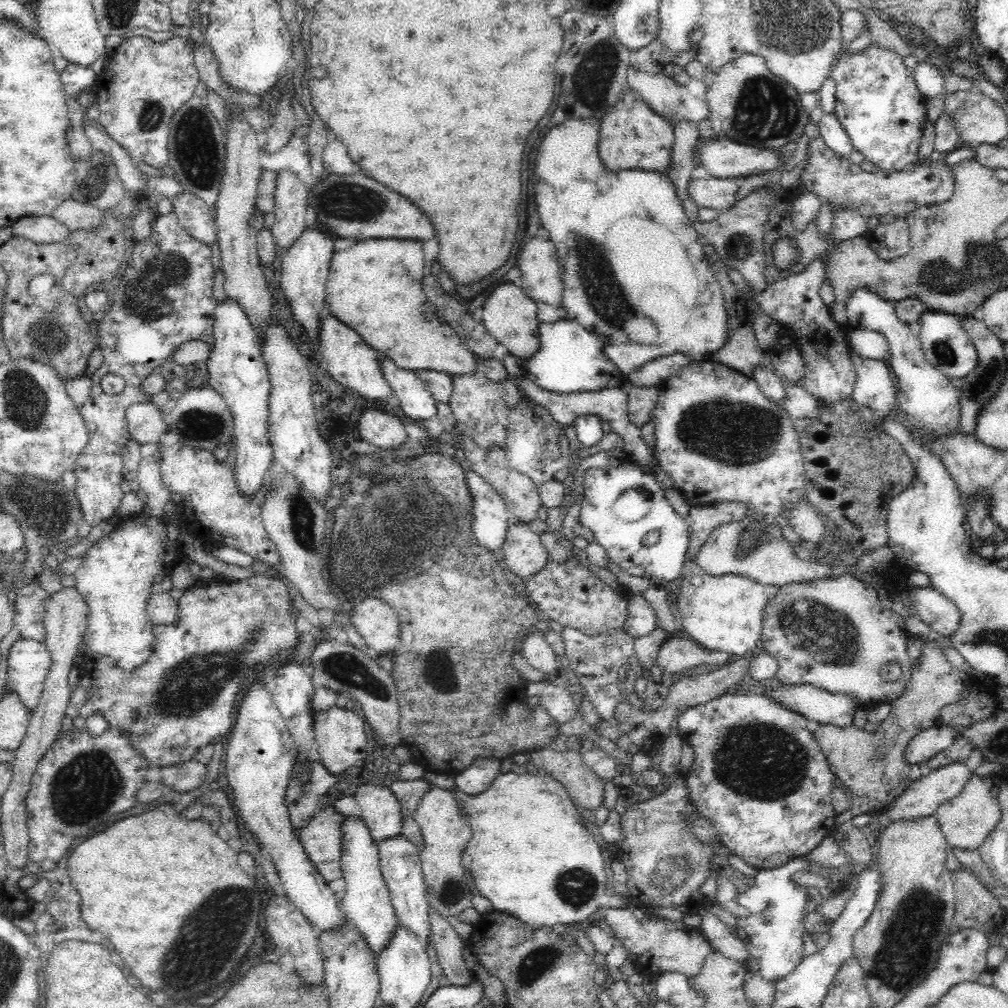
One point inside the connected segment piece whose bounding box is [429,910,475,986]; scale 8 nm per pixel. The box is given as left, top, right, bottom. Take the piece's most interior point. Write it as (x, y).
(448, 945)

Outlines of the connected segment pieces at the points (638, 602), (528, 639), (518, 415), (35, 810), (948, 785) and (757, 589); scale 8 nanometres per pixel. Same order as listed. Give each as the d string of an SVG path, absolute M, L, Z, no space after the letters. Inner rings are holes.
M641 595L628 598L627 617L622 630L634 639L648 636L656 628L654 611Z
M538 625L536 630L526 633L521 644L521 654L534 669L548 676L562 673L556 663L556 654L544 637L545 626Z
M520 396L514 408L508 410L506 459L510 467L526 474L537 486L553 480L553 474L567 469L571 458L570 445L564 427L552 415L531 398Z
M108 725L98 737L90 736L87 727L82 730L72 728L67 734L60 733L50 750L38 762L26 797L26 824L31 838L27 848L29 860L39 864L40 870L52 870L78 836L85 836L112 814L124 812L136 803L136 796L144 784L149 766L146 757L130 746L128 735L112 725Z
M954 762L942 768L931 771L926 776L921 776L918 780L911 782L887 807L887 816L891 822L894 820L916 820L924 816L932 816L937 812L937 808L946 800L954 798L974 775L972 769L965 762Z
M686 557L681 571L682 584L676 594L684 634L700 646L731 656L747 656L760 651L763 610L778 593L778 586L764 586L740 575L715 577Z

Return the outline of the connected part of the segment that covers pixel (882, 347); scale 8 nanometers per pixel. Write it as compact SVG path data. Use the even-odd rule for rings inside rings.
M848 329L849 346L858 356L882 360L888 352L888 341L882 333L868 329Z

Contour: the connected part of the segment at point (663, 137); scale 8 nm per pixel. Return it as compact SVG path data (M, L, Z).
M630 88L602 118L602 126L599 128L599 155L610 173L642 169L666 174L672 162L673 142L671 122L661 118L640 94Z

